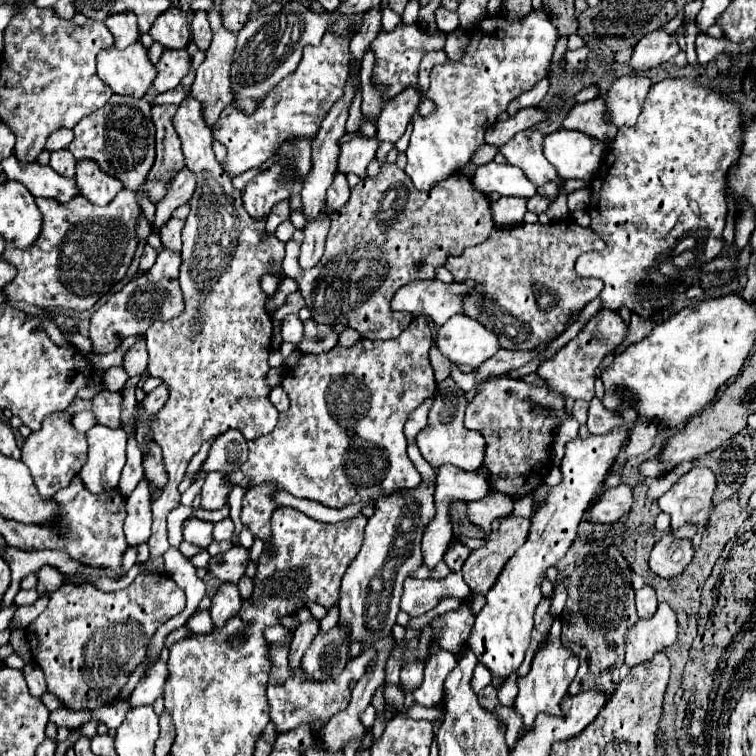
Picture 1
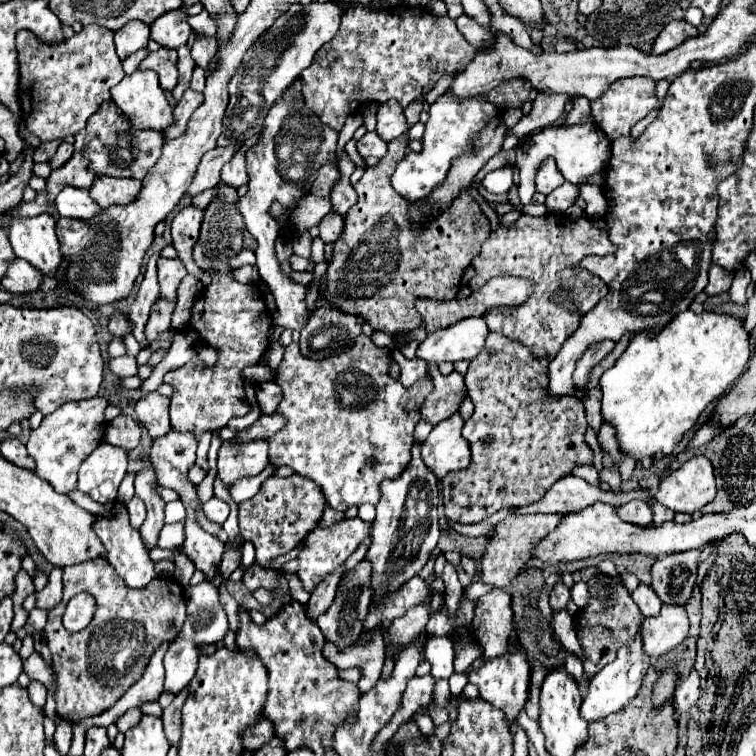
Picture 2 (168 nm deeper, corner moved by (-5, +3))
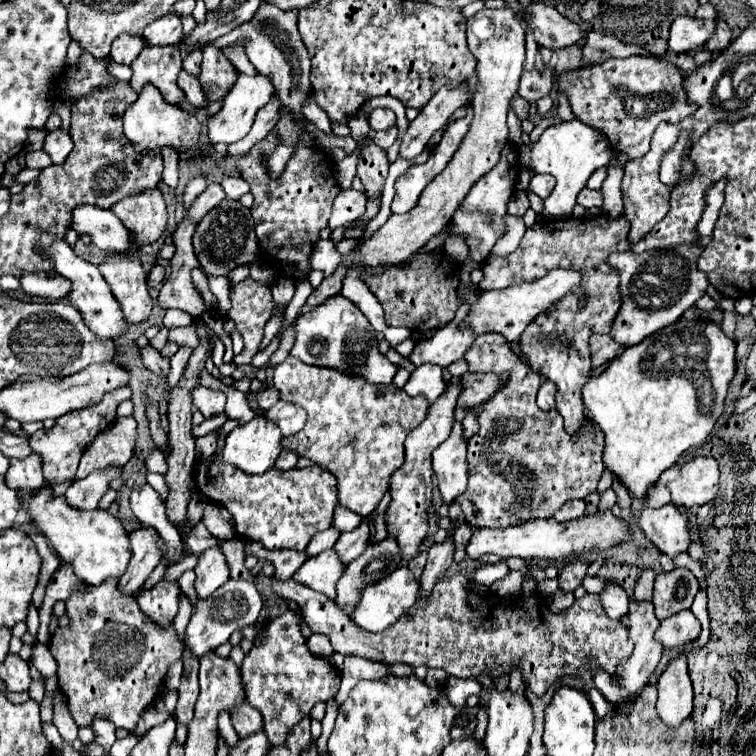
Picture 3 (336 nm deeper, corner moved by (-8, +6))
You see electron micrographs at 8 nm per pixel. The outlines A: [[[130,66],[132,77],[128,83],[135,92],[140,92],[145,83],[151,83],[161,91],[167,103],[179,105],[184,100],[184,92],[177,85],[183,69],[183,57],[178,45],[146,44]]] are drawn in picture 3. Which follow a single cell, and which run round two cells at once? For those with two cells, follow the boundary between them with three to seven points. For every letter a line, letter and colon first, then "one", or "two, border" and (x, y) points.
A: one

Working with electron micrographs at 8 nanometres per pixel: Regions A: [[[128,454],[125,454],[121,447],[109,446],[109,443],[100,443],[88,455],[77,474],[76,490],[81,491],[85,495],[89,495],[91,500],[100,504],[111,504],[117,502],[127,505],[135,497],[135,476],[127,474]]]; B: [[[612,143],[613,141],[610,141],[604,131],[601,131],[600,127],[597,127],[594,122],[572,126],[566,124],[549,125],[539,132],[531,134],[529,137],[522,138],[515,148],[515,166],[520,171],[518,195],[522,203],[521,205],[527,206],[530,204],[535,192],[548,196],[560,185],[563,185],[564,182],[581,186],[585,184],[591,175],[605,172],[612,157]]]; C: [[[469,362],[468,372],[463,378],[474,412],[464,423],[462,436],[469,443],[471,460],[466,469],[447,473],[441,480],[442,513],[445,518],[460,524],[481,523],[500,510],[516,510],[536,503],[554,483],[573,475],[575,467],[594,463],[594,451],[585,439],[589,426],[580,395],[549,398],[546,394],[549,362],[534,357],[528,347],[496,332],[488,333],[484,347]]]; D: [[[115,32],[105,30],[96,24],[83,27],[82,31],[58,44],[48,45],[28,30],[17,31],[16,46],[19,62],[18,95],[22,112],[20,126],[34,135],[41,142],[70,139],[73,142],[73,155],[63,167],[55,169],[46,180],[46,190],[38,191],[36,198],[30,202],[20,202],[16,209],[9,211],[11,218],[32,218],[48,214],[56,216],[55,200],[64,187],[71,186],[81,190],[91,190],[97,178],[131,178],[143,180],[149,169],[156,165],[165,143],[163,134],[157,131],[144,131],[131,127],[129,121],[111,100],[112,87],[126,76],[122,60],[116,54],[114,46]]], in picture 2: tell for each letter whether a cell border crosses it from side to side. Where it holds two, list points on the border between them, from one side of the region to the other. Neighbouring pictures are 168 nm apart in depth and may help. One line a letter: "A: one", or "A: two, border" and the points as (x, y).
A: two, border (126, 473), (119, 482), (115, 501)
B: two, border (565, 181), (556, 169), (555, 164), (549, 158), (545, 159), (534, 178), (535, 191)
C: one
D: two, border (110, 100), (105, 100), (87, 119), (83, 128), (78, 130), (71, 138)

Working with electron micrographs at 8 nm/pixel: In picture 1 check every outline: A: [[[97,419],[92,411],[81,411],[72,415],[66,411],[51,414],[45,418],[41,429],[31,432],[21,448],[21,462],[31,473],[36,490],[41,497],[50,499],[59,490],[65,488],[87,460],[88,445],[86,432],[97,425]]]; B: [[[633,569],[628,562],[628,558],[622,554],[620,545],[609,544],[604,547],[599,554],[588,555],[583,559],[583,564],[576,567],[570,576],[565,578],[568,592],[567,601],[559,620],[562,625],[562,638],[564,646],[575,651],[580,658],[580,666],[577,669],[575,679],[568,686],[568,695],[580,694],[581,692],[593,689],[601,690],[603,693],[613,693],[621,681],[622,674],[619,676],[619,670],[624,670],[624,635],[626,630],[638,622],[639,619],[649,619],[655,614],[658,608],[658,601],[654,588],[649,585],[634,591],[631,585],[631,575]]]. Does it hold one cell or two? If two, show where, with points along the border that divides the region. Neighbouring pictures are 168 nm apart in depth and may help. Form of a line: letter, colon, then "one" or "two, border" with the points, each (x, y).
A: two, border (72, 415), (72, 426), (79, 432), (85, 433)
B: two, border (635, 591), (635, 609), (639, 618)

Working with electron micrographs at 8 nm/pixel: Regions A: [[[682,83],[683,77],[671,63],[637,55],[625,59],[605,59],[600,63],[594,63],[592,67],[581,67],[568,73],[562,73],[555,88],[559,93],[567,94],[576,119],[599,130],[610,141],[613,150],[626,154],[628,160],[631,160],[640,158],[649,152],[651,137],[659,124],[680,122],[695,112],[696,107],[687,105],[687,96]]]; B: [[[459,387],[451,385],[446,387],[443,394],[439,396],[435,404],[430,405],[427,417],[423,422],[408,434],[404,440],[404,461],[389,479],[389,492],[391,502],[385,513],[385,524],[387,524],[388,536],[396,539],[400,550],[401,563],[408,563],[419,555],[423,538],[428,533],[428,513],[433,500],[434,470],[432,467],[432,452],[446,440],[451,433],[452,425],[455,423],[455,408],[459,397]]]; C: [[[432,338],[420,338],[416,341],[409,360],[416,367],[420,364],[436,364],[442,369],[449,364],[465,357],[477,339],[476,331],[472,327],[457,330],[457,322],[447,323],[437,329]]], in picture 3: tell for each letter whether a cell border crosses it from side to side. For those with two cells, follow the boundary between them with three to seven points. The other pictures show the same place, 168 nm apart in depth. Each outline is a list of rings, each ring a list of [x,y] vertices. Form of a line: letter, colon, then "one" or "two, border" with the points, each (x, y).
A: one
B: one
C: one

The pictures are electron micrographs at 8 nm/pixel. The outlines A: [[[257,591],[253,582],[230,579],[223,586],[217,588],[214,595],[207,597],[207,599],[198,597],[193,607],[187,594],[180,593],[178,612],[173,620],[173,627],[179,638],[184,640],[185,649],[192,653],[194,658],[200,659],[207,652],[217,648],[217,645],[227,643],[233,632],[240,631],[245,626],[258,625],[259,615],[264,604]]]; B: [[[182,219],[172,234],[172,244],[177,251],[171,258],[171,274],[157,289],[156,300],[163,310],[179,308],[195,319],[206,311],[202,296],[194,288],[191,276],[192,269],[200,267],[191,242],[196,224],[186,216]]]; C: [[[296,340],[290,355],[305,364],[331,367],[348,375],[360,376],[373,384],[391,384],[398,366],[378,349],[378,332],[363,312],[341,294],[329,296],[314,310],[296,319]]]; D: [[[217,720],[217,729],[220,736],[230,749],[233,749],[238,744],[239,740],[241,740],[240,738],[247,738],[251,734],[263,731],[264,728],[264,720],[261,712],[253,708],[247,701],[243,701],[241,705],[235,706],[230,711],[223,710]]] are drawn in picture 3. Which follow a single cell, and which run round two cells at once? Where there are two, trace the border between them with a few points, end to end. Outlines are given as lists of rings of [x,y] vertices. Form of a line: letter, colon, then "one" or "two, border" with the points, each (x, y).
A: two, border (192, 607), (184, 630), (184, 639)
B: one
C: one
D: two, border (230, 711), (231, 725), (239, 738)

